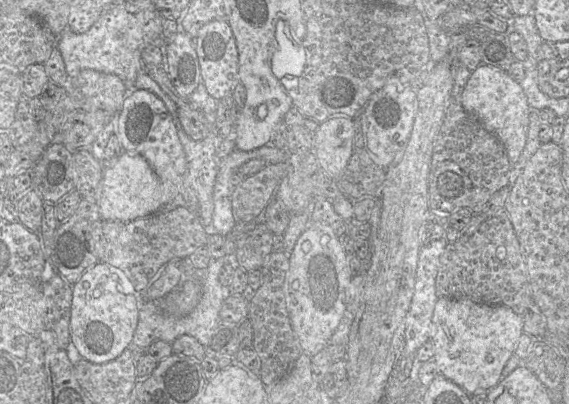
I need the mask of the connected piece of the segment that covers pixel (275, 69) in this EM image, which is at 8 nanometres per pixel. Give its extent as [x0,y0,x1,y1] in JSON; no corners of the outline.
[271,21,306,80]

